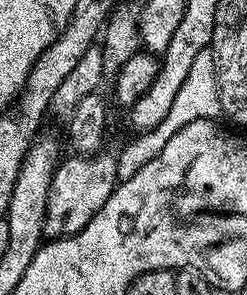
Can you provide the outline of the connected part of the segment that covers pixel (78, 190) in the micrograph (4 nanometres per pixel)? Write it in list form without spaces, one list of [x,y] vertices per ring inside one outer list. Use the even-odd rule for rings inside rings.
[[[108,151],[71,156],[65,156],[57,164],[56,174],[50,183],[44,220],[44,236],[48,239],[69,237],[82,231],[82,227],[86,227],[86,223],[90,223],[90,219],[98,215],[98,211],[106,203],[106,199],[110,199],[118,184],[116,157],[108,154]]]

